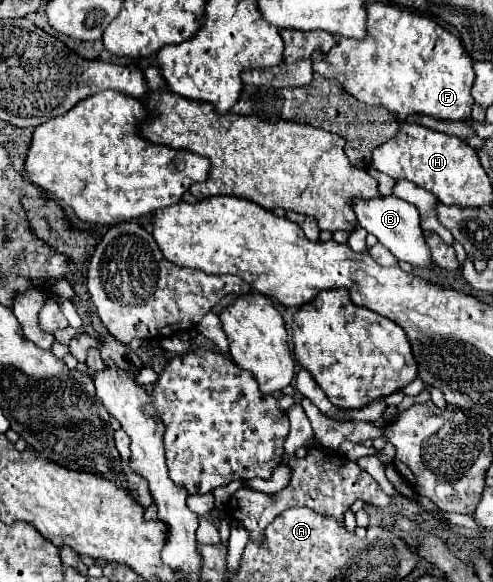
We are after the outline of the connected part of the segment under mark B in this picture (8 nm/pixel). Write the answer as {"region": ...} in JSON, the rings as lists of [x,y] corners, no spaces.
{"region":[[[383,196],[377,200],[357,200],[355,214],[357,214],[359,226],[365,228],[369,234],[377,236],[377,240],[385,248],[389,248],[397,260],[409,262],[411,266],[417,266],[417,268],[427,268],[427,270],[435,268],[429,254],[429,246],[423,238],[423,230],[419,226],[419,212],[413,204],[397,196]]]}

